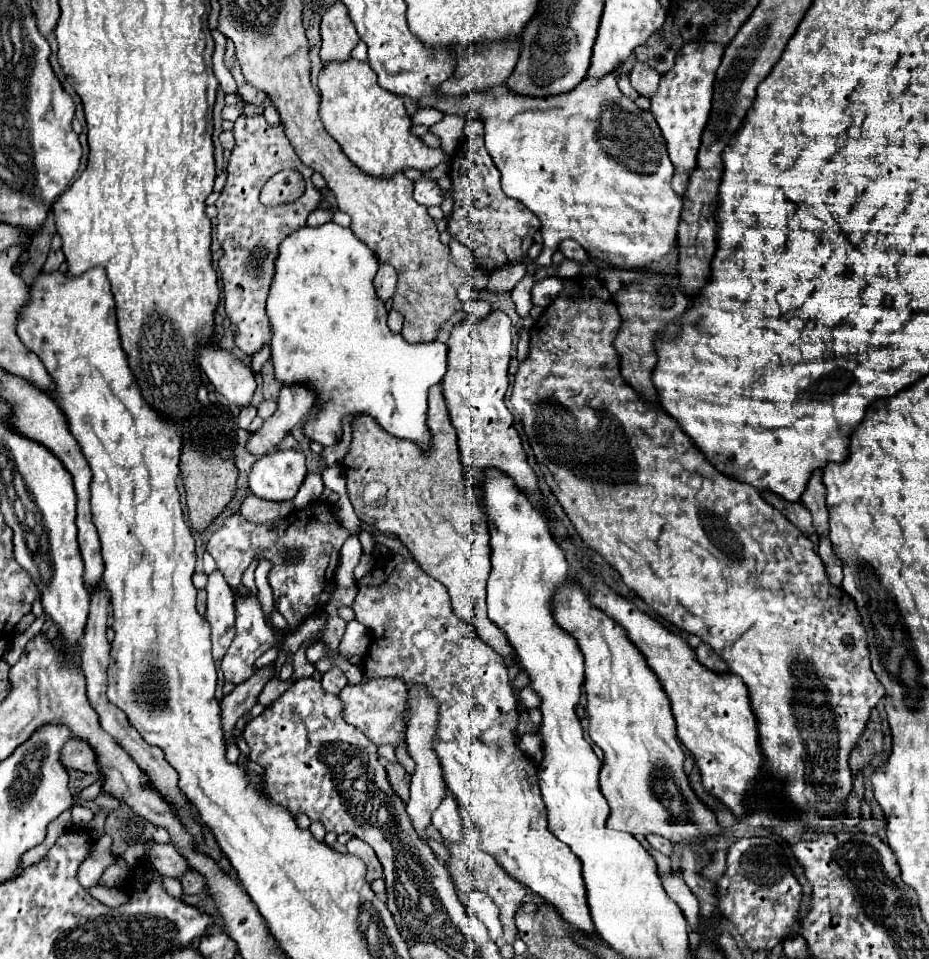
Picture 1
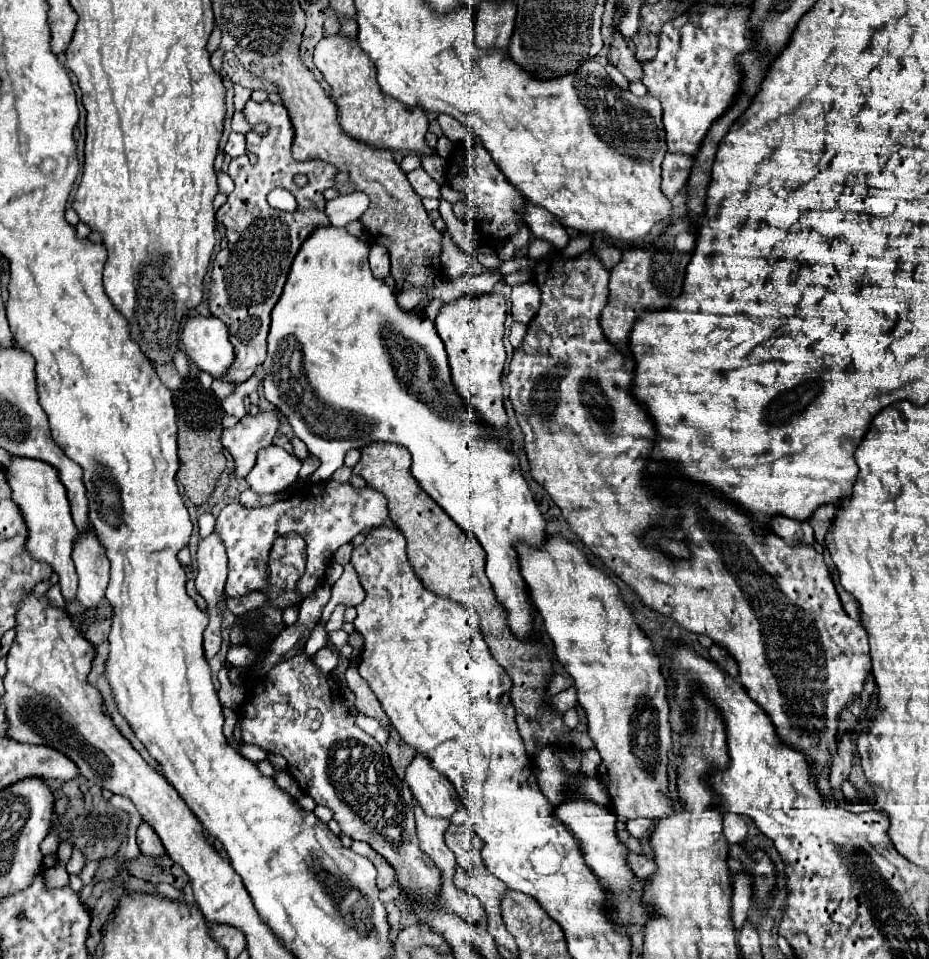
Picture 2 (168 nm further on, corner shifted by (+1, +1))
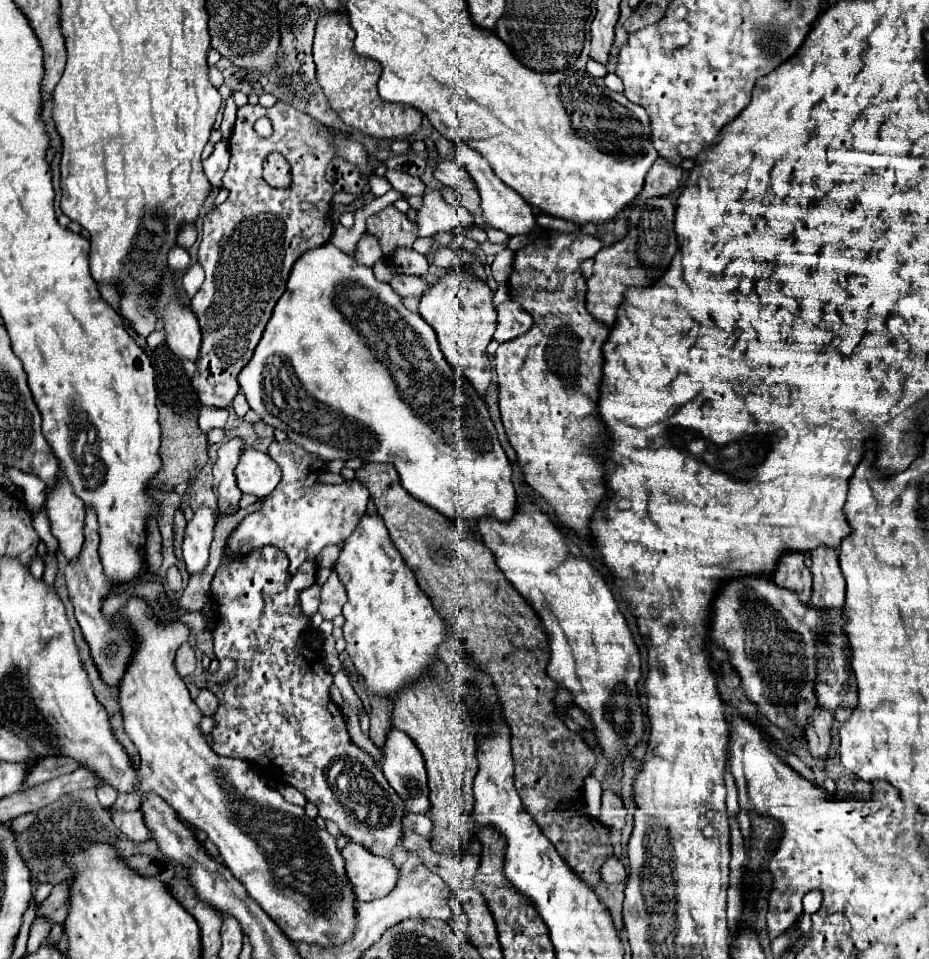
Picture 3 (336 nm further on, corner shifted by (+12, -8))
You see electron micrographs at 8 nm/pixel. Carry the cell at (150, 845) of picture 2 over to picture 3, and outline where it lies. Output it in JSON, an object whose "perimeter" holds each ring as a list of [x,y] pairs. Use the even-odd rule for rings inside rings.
{"perimeter":[[[109,806],[107,812],[111,814],[113,824],[115,824],[123,834],[127,834],[129,840],[139,842],[139,844],[143,844],[143,842],[147,840],[149,828],[145,826],[145,818],[143,818],[143,812],[141,812],[141,810],[125,812],[125,810],[113,810],[113,808]]]}

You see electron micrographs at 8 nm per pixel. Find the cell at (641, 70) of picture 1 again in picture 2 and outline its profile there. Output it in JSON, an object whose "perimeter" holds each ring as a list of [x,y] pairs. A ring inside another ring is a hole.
{"perimeter":[[[614,15],[614,39],[612,39],[612,49],[608,53],[610,65],[614,65],[630,83],[642,81],[642,63],[626,47],[626,41],[616,29],[616,25],[618,25],[618,15]]]}

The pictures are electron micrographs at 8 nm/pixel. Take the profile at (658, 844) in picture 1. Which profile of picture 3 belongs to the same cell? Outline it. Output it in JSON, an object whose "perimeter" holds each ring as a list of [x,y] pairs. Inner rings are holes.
{"perimeter":[[[605,790],[599,820],[603,820],[603,824],[609,830],[621,830],[625,824],[625,816],[627,816],[627,810],[625,810],[621,798],[613,790]]]}

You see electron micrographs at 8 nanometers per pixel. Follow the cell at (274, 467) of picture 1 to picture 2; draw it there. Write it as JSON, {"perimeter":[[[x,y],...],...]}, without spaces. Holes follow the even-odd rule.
{"perimeter":[[[268,447],[258,453],[256,465],[252,467],[252,473],[246,475],[246,481],[252,491],[256,493],[280,493],[288,489],[296,479],[300,471],[300,459],[290,455],[282,447]]]}

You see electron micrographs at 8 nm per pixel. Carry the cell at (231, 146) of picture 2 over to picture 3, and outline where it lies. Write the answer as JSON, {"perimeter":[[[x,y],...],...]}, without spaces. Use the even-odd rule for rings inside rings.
{"perimeter":[[[219,142],[219,144],[215,144],[213,154],[207,160],[203,160],[205,176],[211,184],[211,190],[221,188],[221,178],[223,178],[227,166],[229,166],[229,148],[225,142]]]}

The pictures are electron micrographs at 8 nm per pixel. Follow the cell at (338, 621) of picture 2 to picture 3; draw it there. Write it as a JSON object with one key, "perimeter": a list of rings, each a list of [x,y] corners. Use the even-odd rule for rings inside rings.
{"perimeter":[[[333,570],[331,576],[327,578],[327,582],[323,584],[319,612],[323,614],[325,620],[333,620],[337,614],[341,614],[341,608],[343,608],[345,602],[347,602],[345,586],[341,584],[341,580],[337,578],[337,572]]]}

